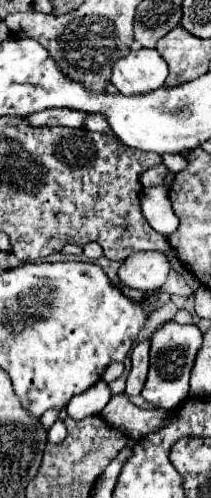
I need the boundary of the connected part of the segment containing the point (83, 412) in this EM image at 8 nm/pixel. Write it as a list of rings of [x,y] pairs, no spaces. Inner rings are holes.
[[[100,381],[96,383],[96,387],[84,391],[84,395],[76,395],[72,403],[68,403],[66,411],[72,419],[84,419],[88,415],[98,415],[108,401],[110,401],[110,389],[106,381]]]

